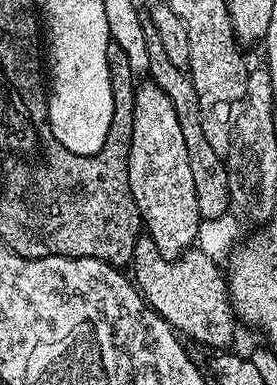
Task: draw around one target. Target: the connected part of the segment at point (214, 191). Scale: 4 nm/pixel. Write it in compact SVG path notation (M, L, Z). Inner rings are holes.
M149 16L142 19L144 38L148 48L148 76L172 100L172 108L176 108L176 116L180 119L180 132L184 132L184 145L188 147L188 160L192 164L192 180L196 184L196 208L200 208L203 219L222 217L231 213L230 193L228 192L228 172L223 155L208 144L204 136L204 128L200 125L200 100L196 96L196 88L192 84L186 70L176 68L172 60L168 60L168 52L164 52L164 43L160 41L160 32L156 32L156 24L152 24Z

